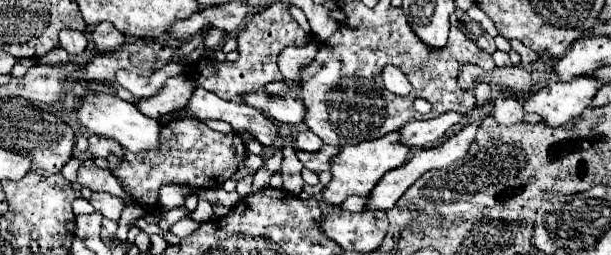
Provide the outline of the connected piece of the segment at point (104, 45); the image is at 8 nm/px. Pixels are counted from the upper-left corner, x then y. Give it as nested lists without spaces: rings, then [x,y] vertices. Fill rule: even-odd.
[[[98,23],[96,29],[92,31],[92,39],[94,39],[96,47],[104,53],[116,51],[120,45],[126,43],[124,33],[120,33],[112,23]]]

